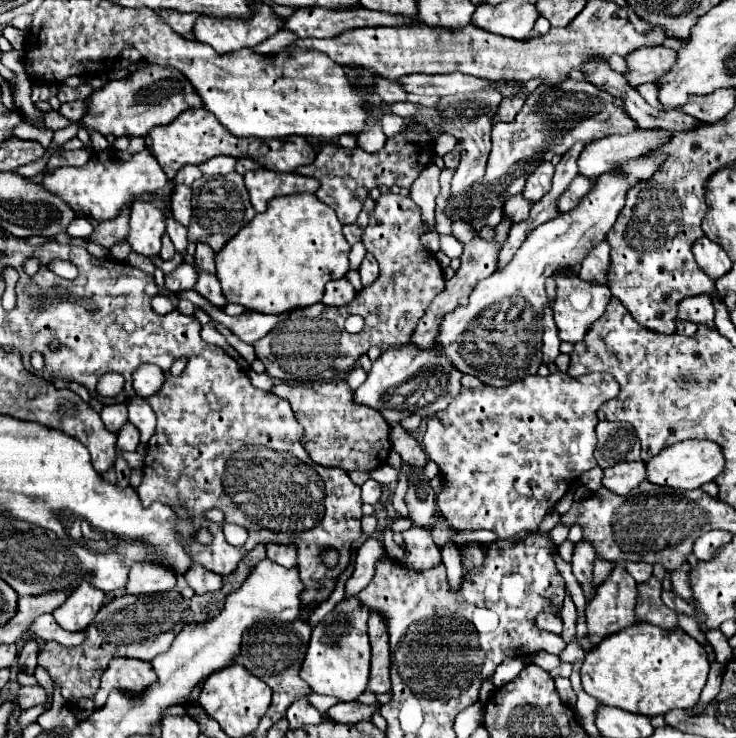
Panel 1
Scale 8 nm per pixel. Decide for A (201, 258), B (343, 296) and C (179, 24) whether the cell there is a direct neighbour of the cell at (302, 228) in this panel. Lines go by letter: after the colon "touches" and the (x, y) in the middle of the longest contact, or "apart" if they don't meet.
A: touches (214, 262)
B: touches (330, 281)
C: apart

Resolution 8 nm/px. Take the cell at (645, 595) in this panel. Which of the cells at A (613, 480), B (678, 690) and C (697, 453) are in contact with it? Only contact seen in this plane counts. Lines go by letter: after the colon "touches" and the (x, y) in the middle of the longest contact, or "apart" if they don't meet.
A: apart
B: touches (658, 625)
C: apart

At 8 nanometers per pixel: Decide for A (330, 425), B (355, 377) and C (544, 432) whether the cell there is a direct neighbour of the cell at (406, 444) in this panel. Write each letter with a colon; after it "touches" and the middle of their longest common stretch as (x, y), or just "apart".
A: touches (389, 437)
B: apart
C: touches (424, 450)

